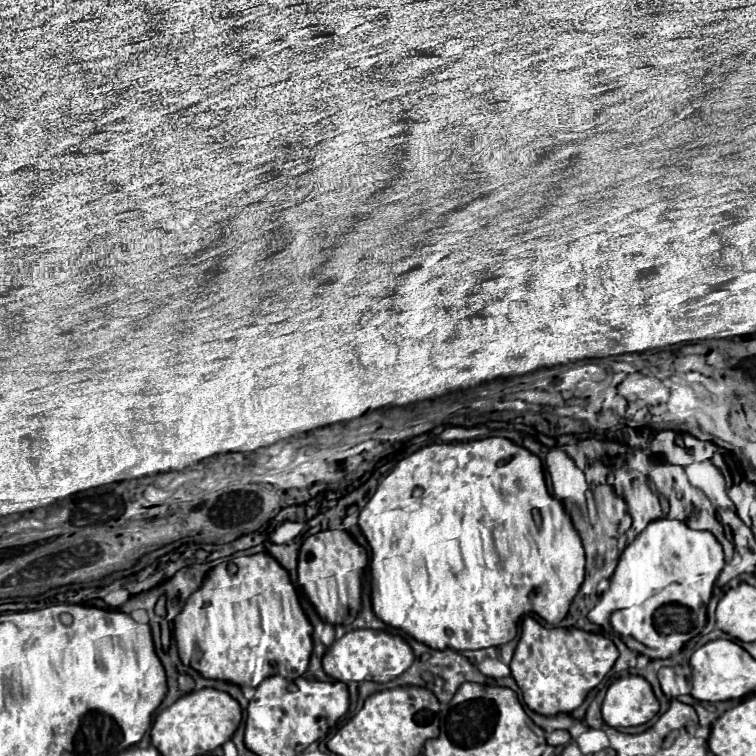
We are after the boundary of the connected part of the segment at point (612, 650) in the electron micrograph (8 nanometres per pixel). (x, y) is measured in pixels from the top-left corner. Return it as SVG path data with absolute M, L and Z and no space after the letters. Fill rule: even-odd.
M526 616L510 670L528 708L536 714L556 716L576 710L586 700L588 692L604 680L616 658L618 650L614 642L600 634L578 628L544 628L538 620Z

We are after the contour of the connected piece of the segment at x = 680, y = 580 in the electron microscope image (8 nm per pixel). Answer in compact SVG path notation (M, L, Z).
M670 518L654 520L622 552L610 588L588 612L588 620L612 628L630 650L650 660L668 658L702 632L706 606L722 568L722 546L710 532L692 530L684 522Z

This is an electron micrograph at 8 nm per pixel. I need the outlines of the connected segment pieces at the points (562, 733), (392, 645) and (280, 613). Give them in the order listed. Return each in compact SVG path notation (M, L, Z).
M554 730L552 734L546 736L546 742L550 746L566 746L566 744L572 742L572 736L566 730Z
M352 630L346 632L340 640L334 640L334 644L326 650L322 658L322 668L330 678L340 682L390 682L392 678L408 670L412 662L414 652L400 636L392 636L380 630Z
M254 554L254 556L238 556L236 560L236 568L238 572L236 574L230 574L228 572L228 562L222 562L218 564L216 568L210 570L210 574L206 576L204 584L200 586L200 590L196 590L188 600L186 600L186 606L184 610L174 618L174 638L176 638L176 646L178 646L178 654L180 654L180 660L182 664L194 668L200 676L204 678L210 678L210 680L224 680L224 682L230 682L230 684L236 684L236 686L252 686L256 688L262 680L270 678L270 676L282 676L286 680L296 680L300 676L304 676L306 668L308 668L308 662L310 662L310 654L312 654L312 626L308 622L308 618L304 616L302 608L300 608L300 602L298 602L298 594L294 590L294 586L290 584L290 578L288 578L288 572L270 556L270 554Z

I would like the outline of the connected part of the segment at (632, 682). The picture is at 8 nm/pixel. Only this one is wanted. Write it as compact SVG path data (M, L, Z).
M626 676L612 682L602 704L604 722L612 728L640 726L658 714L658 700L642 676Z

